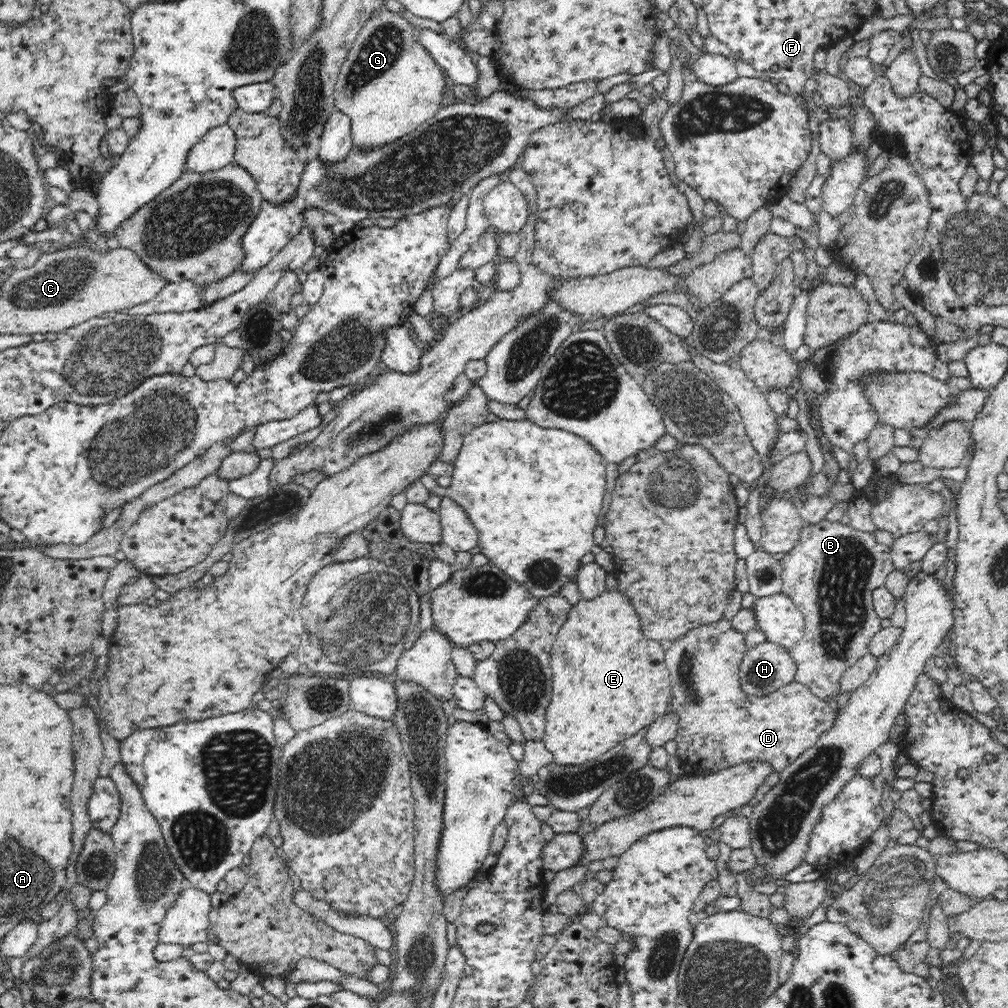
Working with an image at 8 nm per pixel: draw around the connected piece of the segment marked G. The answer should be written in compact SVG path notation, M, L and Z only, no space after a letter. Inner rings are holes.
M380 10L380 14L368 19L360 29L352 48L348 51L344 64L334 83L334 103L336 109L350 117L352 145L356 149L381 148L412 133L419 125L433 118L445 104L443 94L450 86L443 69L431 54L415 39L417 30L412 23L399 13Z

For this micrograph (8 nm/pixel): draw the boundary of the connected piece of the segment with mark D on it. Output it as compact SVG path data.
M724 618L686 632L666 648L665 664L669 670L673 694L671 704L679 717L674 756L679 758L683 766L702 773L724 770L748 760L759 760L780 772L805 750L812 748L820 735L834 725L837 712L826 700L818 698L810 688L799 682L792 681L766 696L748 696L739 683L739 667L748 650L745 633L736 631L732 622Z

